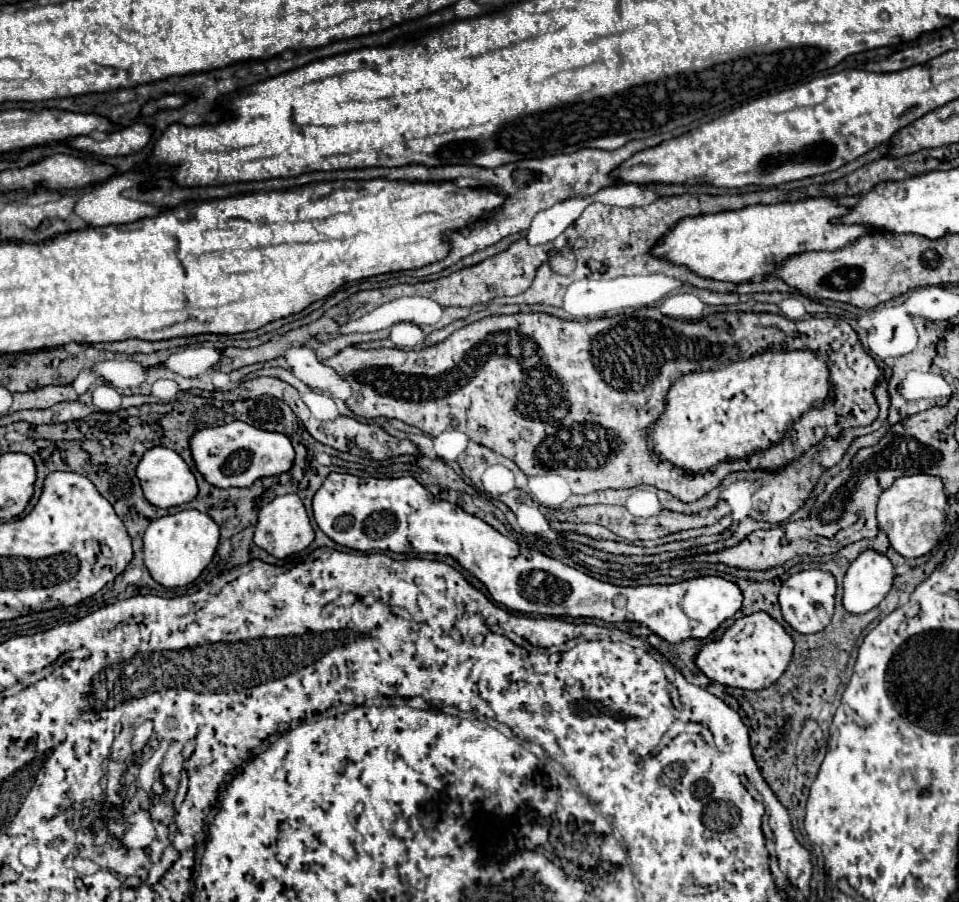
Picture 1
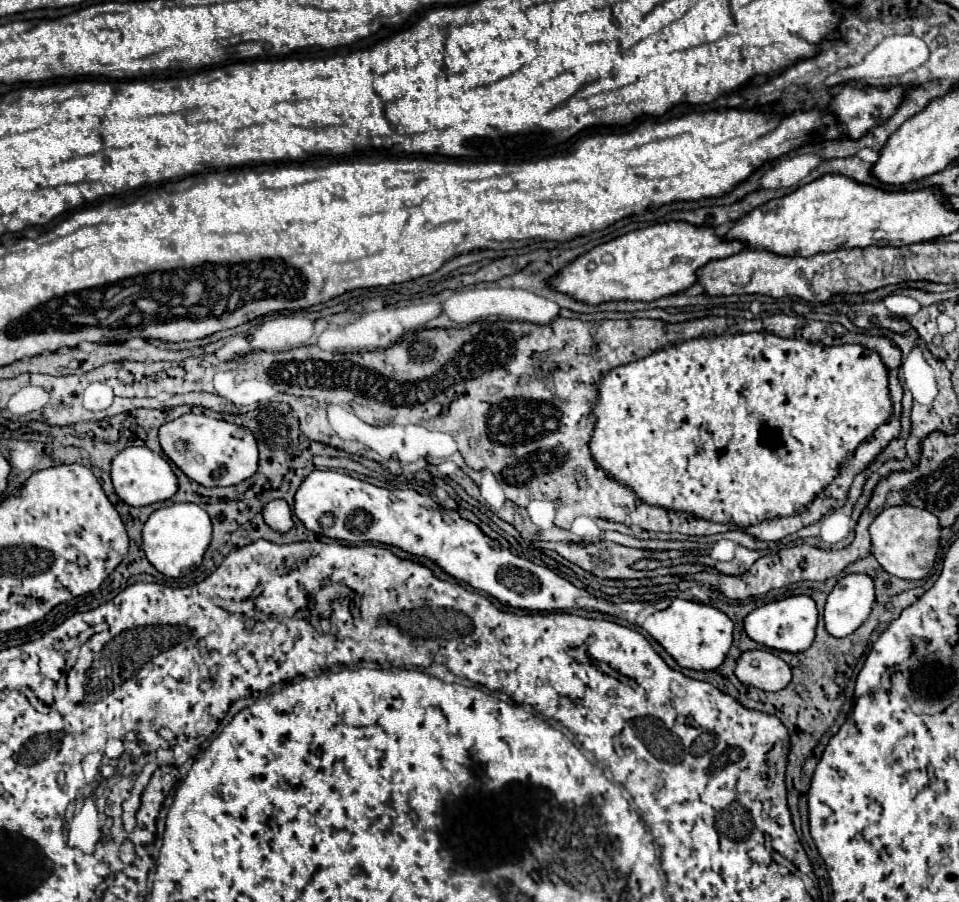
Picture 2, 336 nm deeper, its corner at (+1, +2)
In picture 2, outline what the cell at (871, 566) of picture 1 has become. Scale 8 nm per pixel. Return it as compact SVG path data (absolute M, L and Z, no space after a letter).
M849 574L841 578L825 604L825 628L831 636L843 638L855 632L871 614L875 604L873 580L865 574Z

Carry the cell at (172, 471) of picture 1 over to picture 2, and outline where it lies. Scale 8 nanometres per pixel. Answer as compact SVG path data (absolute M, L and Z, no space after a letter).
M137 446L125 448L113 458L111 482L119 500L123 500L129 506L147 506L147 504L163 502L177 492L177 478L171 466L167 464L167 460L163 460L159 454L151 452L149 448L137 448Z

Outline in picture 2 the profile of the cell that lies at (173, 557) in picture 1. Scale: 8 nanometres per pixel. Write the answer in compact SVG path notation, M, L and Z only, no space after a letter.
M171 504L155 510L143 526L143 550L147 560L169 578L179 578L197 568L211 542L211 520L207 512L197 504Z

